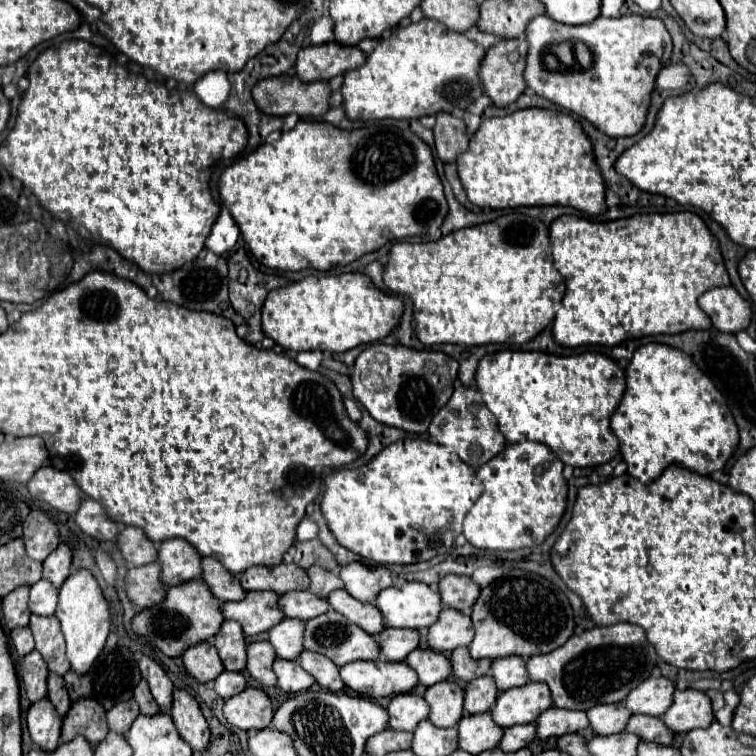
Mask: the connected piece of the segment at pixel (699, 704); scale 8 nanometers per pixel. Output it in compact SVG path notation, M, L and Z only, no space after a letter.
M686 689L676 691L670 709L662 715L664 725L674 733L686 733L696 727L708 727L712 723L712 705L706 693Z

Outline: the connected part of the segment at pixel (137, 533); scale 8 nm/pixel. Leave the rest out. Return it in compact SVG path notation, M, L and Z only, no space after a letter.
M124 527L118 533L116 545L124 557L124 561L128 565L148 565L152 561L156 561L158 557L158 549L152 541L148 541L148 537L144 537L142 529L138 527Z

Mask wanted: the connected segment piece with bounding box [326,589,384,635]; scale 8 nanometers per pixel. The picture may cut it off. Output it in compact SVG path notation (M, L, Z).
M344 589L340 591L332 591L326 597L330 609L338 611L344 619L352 621L354 625L362 627L366 633L376 635L384 629L382 625L382 615L378 613L378 609L374 609L372 603L360 603L354 597L350 597L350 593L346 593Z

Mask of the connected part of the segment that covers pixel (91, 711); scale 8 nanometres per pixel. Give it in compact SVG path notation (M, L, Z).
M80 699L66 713L64 723L62 723L60 741L68 743L68 741L72 741L78 735L84 737L90 745L100 743L108 735L106 713L104 713L102 705L98 705L96 701Z

